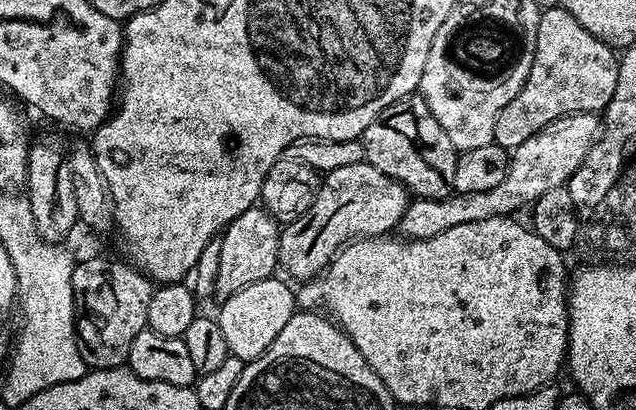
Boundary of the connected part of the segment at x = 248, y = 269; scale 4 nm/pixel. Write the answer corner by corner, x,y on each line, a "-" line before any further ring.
254,205
247,209
235,221
231,221
220,236
223,249
219,252
219,277
215,277
213,295
224,301
239,293
239,289
247,289
247,285
255,285
255,281
274,278
278,270
277,254
279,253
279,224
264,206

